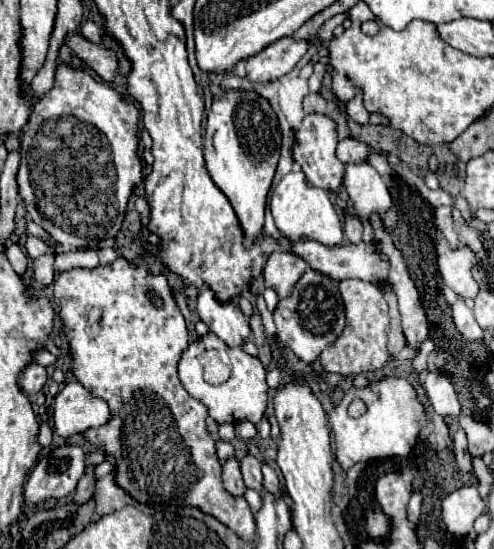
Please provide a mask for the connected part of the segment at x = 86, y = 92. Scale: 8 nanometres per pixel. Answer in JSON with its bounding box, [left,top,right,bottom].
[18,64,142,258]

